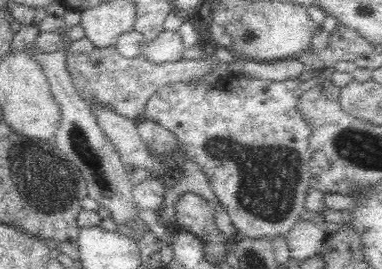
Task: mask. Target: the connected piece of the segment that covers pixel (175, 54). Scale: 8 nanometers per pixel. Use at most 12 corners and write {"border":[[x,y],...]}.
{"border":[[163,30],[143,57],[155,64],[184,58],[178,30]]}

